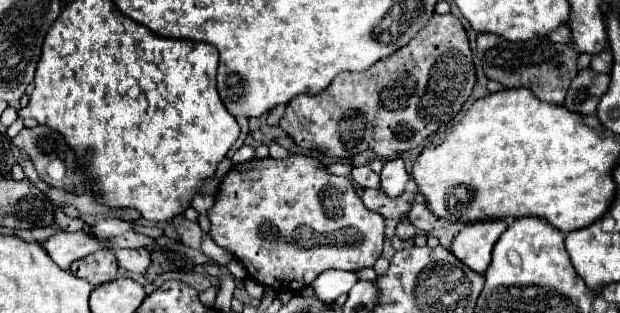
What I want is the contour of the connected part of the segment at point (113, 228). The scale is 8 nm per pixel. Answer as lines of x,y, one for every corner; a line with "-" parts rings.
100,219
96,227
92,227
92,231
96,231
96,235
100,237
116,237
132,229
134,229
132,221
122,221
122,219

